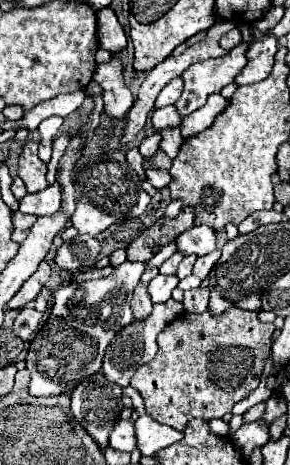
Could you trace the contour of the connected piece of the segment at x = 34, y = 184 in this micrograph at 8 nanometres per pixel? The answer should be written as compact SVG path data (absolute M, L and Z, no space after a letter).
M27 141L23 145L23 151L19 155L19 177L25 181L29 193L37 193L41 189L47 189L47 165L37 155L37 143Z

